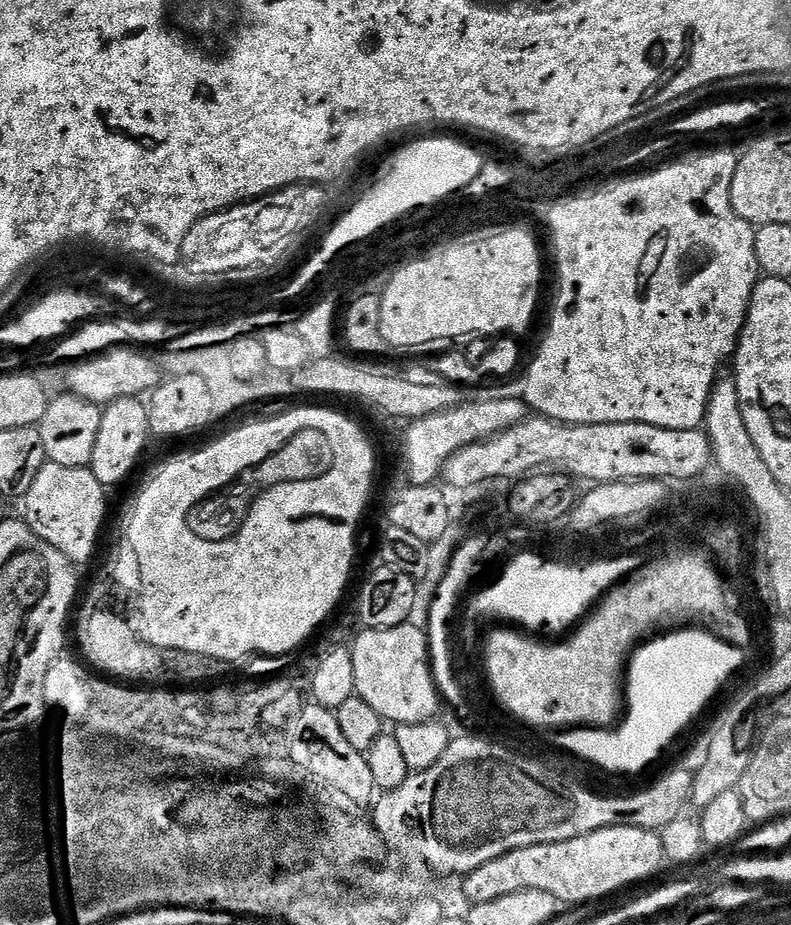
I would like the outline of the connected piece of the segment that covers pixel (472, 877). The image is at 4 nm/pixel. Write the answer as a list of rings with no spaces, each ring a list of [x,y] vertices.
[[[614,826],[594,830],[590,834],[582,834],[578,838],[570,838],[566,842],[550,842],[542,846],[522,846],[518,850],[510,850],[510,854],[502,854],[502,858],[493,858],[478,866],[478,870],[469,872],[463,877],[464,896],[469,905],[494,902],[506,894],[525,892],[526,890],[542,890],[542,894],[552,894],[561,905],[584,904],[587,900],[600,900],[619,888],[628,888],[639,880],[648,880],[665,863],[664,844],[660,832],[651,832],[645,828],[634,826]]]

